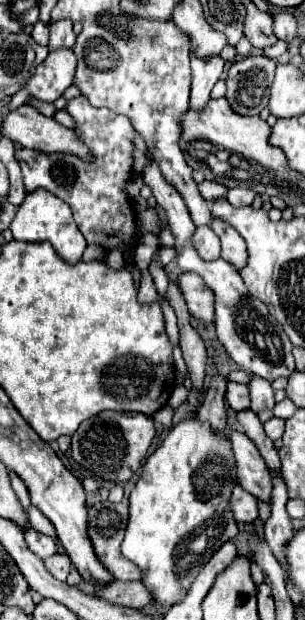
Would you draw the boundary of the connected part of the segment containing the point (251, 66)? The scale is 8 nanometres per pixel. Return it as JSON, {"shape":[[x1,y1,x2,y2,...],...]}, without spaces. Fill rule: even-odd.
{"shape":[[249,56,231,64,227,72,227,102,241,116,259,116,269,104,269,88,275,76,275,60]]}

